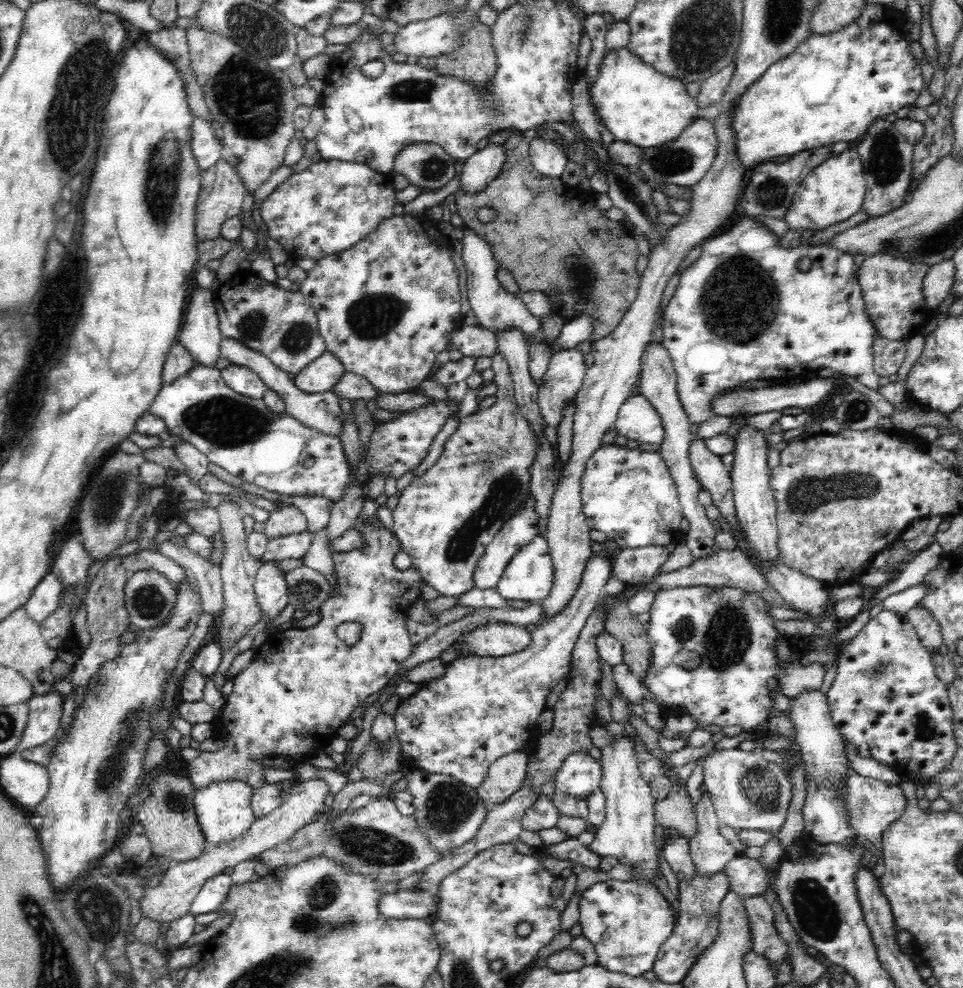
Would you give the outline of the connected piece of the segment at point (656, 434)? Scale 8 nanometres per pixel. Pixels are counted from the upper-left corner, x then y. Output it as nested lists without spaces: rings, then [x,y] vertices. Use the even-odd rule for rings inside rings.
[[[641,393],[634,394],[620,406],[615,424],[618,433],[640,444],[661,444],[665,429],[660,414]]]

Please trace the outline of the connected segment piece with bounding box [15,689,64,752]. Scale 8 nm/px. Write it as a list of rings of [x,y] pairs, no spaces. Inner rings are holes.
[[[53,689],[29,700],[28,724],[16,751],[22,752],[24,748],[44,744],[60,733],[63,702],[64,696]]]

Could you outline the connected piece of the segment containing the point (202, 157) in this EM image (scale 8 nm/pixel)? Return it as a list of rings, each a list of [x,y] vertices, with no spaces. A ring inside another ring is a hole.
[[[194,118],[191,122],[190,134],[190,148],[200,172],[214,166],[220,156],[227,154],[221,136],[216,135],[212,123],[202,118]]]

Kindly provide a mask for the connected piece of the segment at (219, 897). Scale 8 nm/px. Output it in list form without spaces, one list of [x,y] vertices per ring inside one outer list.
[[[223,872],[208,878],[191,903],[189,914],[196,917],[197,915],[214,913],[226,899],[232,884],[231,876]]]

